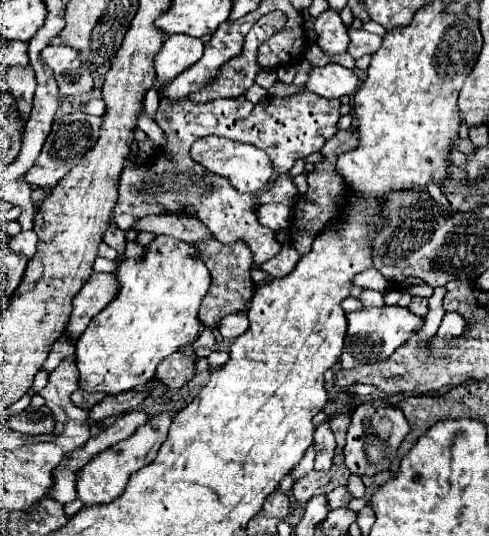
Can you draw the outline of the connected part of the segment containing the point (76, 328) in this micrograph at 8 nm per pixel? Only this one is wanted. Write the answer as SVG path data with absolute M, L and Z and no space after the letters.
M116 272L110 274L92 274L82 290L74 298L74 310L68 324L68 334L78 340L78 336L86 330L88 322L98 314L110 300L118 296L120 284L116 280Z

